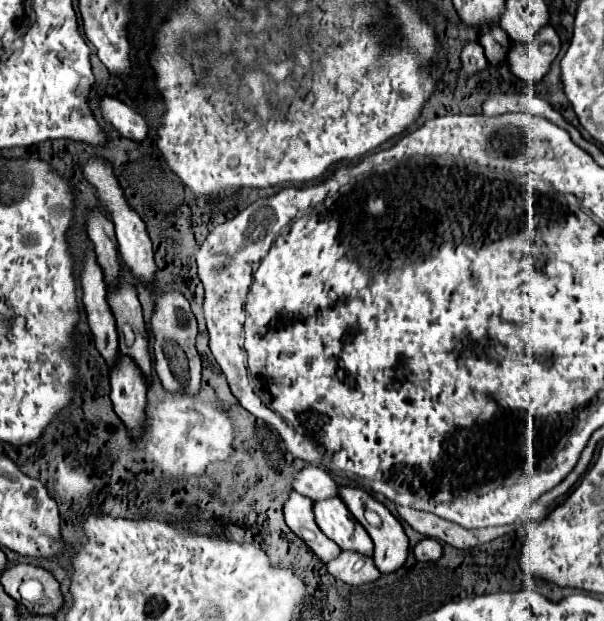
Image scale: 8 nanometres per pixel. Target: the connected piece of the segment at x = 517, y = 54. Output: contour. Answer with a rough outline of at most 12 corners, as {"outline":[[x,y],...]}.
{"outline":[[554,28],[512,44],[514,76],[538,84],[560,52]]}

